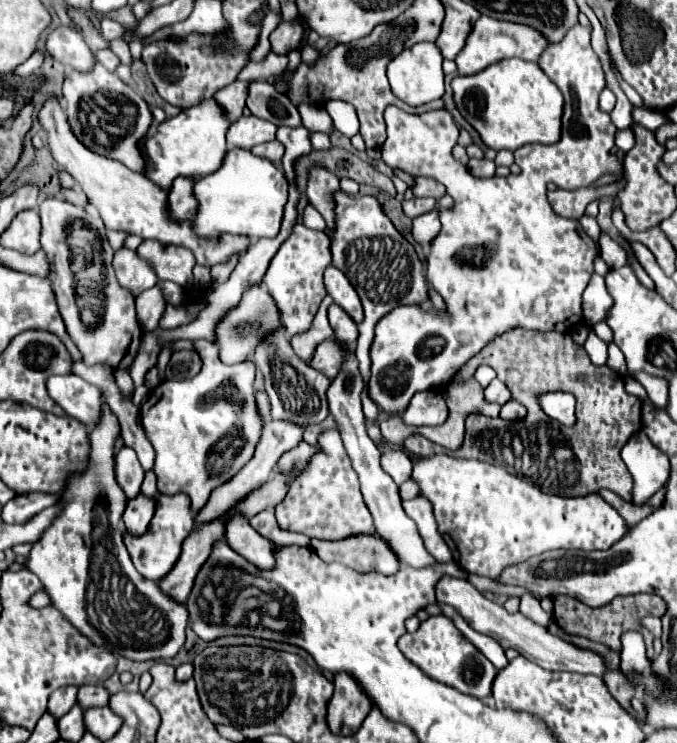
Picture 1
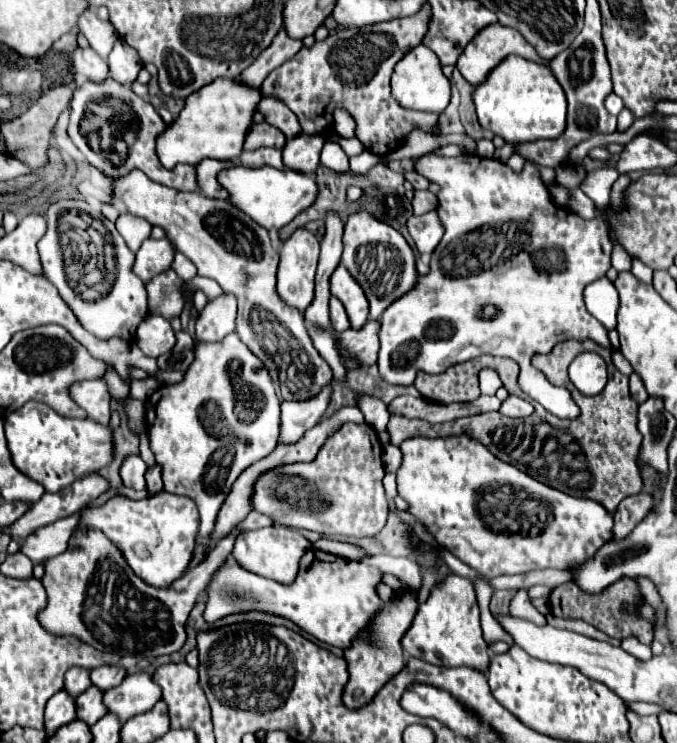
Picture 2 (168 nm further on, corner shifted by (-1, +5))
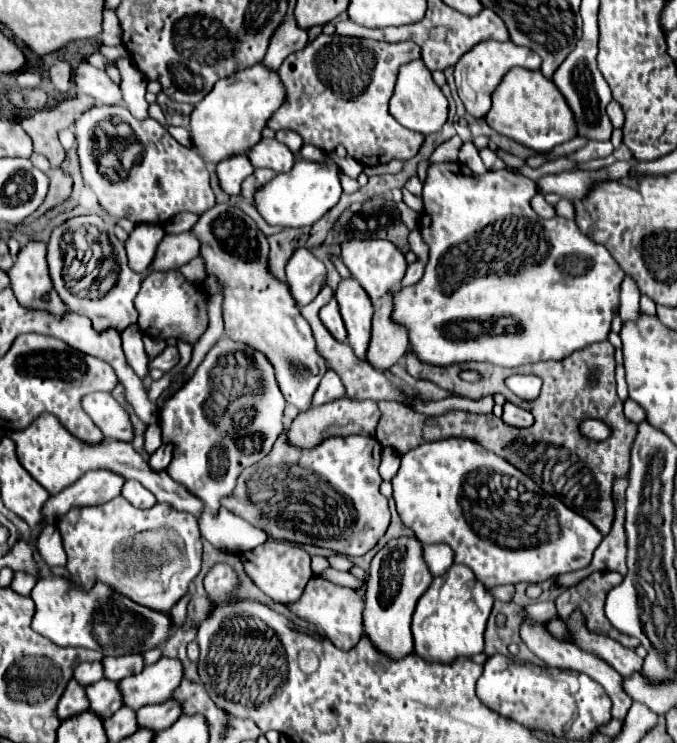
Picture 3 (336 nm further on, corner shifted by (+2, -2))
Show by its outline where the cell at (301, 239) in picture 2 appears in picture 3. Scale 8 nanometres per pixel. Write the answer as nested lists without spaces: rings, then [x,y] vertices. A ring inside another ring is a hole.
[[[298,250],[286,266],[286,278],[292,296],[300,306],[304,306],[312,302],[326,284],[326,266],[310,250]]]

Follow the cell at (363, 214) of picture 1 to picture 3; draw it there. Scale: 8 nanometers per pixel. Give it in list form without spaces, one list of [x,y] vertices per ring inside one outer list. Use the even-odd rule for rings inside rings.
[[[348,240],[342,246],[342,260],[352,272],[352,276],[364,286],[374,304],[382,300],[384,294],[388,294],[388,290],[392,290],[392,286],[400,282],[400,278],[404,278],[406,270],[404,254],[396,246],[392,246],[392,242],[384,240]]]

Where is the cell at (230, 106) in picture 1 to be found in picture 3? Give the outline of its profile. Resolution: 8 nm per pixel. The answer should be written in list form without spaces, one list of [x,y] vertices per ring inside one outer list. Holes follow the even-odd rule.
[[[288,18],[278,26],[274,36],[270,38],[270,46],[264,56],[264,64],[268,68],[278,70],[286,56],[302,50],[306,44],[308,44],[308,30],[300,28],[294,18]]]

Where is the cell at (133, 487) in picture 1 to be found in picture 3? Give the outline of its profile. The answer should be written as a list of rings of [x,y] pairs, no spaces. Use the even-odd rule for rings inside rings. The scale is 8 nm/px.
[[[126,480],[122,496],[136,508],[152,508],[158,500],[150,494],[150,490],[146,490],[140,482],[136,480]]]

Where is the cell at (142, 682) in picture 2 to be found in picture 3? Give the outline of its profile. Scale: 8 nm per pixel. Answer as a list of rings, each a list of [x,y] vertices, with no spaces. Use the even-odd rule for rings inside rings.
[[[162,656],[158,662],[144,666],[140,674],[120,680],[124,704],[140,710],[140,706],[152,702],[164,702],[164,698],[172,698],[172,692],[180,686],[182,676],[184,666],[180,658]]]

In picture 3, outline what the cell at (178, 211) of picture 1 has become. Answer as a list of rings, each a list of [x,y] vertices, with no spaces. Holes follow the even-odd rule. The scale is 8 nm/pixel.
[[[234,154],[228,160],[220,162],[216,166],[216,172],[218,172],[218,178],[220,178],[222,190],[228,192],[230,196],[238,196],[242,180],[248,178],[254,172],[254,166],[250,164],[246,154]]]

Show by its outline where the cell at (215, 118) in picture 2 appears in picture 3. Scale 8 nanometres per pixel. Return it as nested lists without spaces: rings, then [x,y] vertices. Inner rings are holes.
[[[262,62],[230,74],[216,82],[212,92],[194,108],[190,130],[196,152],[206,164],[218,164],[232,154],[246,154],[262,140],[262,130],[274,112],[284,104],[286,88],[276,70],[266,68]]]

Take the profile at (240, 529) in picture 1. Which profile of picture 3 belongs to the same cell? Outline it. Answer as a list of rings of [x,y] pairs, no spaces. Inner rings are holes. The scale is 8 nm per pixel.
[[[268,540],[266,544],[242,552],[240,554],[242,562],[244,562],[244,570],[246,574],[254,580],[254,584],[268,594],[274,602],[280,604],[290,604],[296,602],[302,594],[304,588],[308,584],[308,580],[312,578],[312,570],[310,570],[310,556],[296,544],[292,542],[282,542],[282,540]]]

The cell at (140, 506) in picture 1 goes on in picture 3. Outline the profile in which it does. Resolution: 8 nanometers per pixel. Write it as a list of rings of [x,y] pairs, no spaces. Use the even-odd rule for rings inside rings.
[[[162,444],[162,446],[152,454],[152,458],[150,458],[152,470],[166,470],[168,464],[170,464],[170,460],[172,460],[172,450],[174,450],[172,444]]]

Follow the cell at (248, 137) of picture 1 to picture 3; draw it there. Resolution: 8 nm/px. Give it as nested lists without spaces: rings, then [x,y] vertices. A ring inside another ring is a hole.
[[[262,138],[250,152],[248,158],[256,168],[270,168],[276,174],[290,172],[294,166],[294,154],[278,140]]]

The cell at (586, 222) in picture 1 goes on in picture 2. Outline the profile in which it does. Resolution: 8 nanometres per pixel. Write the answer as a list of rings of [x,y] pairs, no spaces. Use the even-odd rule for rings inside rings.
[[[573,189],[573,195],[571,195],[571,201],[569,201],[569,209],[575,211],[577,215],[585,217],[585,219],[593,219],[597,215],[597,209],[595,209],[595,203],[581,191],[581,189]]]

